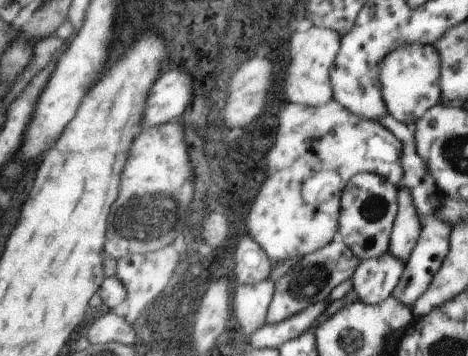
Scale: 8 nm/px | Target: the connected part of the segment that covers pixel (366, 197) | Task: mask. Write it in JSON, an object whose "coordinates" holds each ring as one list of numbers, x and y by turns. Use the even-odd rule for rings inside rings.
{"coordinates":[[359,173,351,177,351,181,347,181,347,187,341,195,337,239,343,241,359,261,375,259,389,251,391,229,397,217,397,197,397,187,377,173]]}

